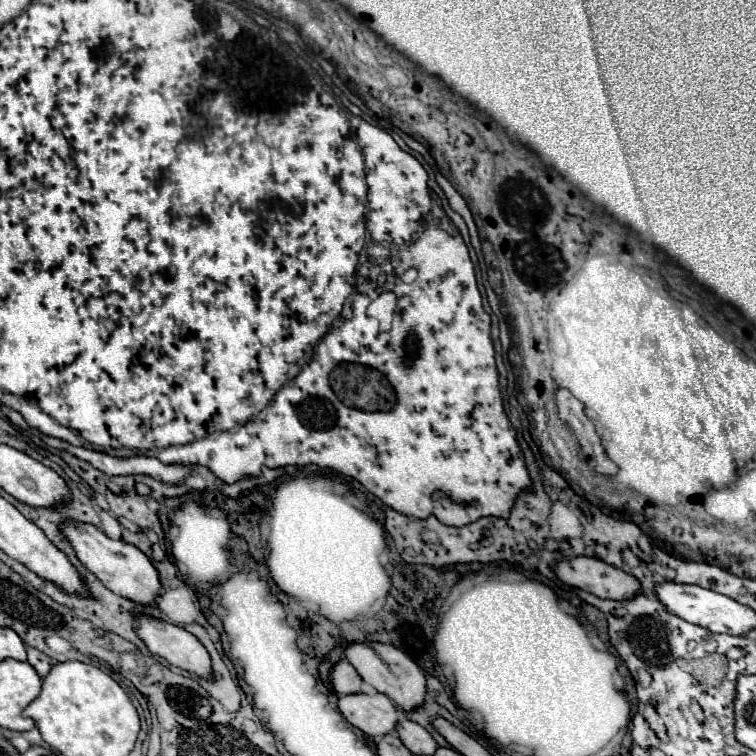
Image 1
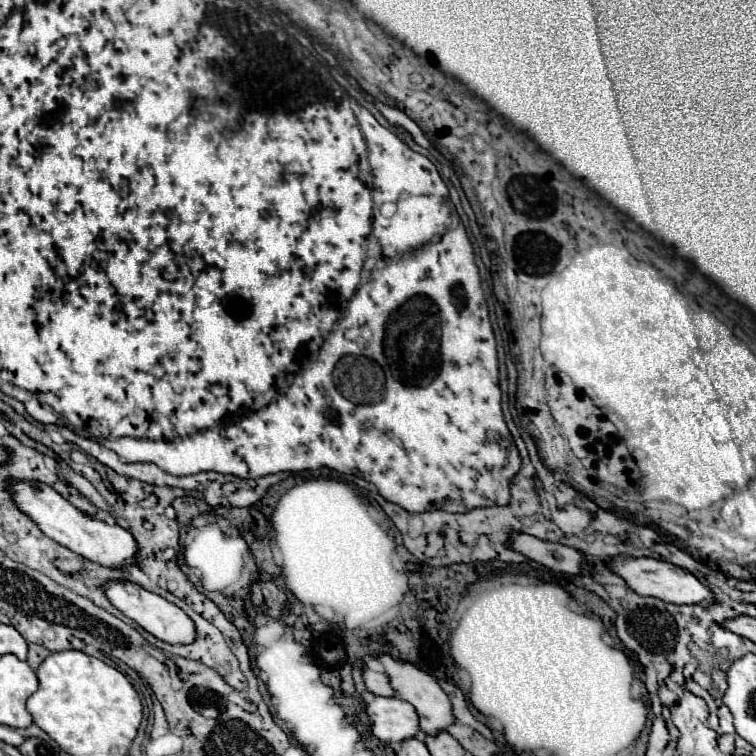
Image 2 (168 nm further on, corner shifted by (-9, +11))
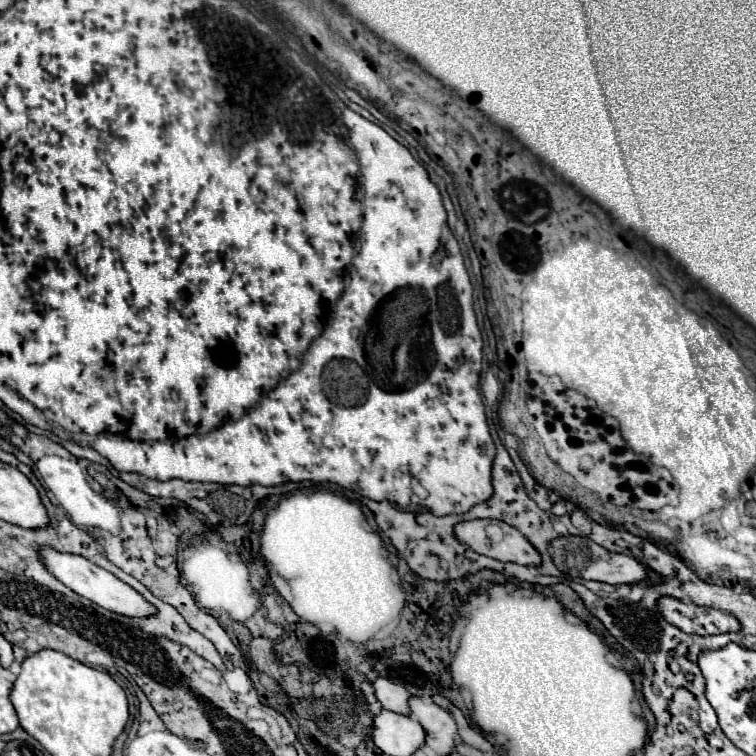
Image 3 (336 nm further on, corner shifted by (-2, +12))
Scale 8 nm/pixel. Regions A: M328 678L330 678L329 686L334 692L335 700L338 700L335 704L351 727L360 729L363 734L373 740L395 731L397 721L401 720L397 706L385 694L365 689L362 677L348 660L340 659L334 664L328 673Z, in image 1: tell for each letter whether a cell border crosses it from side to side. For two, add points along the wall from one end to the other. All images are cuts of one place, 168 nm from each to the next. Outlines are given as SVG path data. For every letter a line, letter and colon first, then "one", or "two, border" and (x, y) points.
A: two, border (364, 690), (355, 693), (337, 694), (335, 696)

